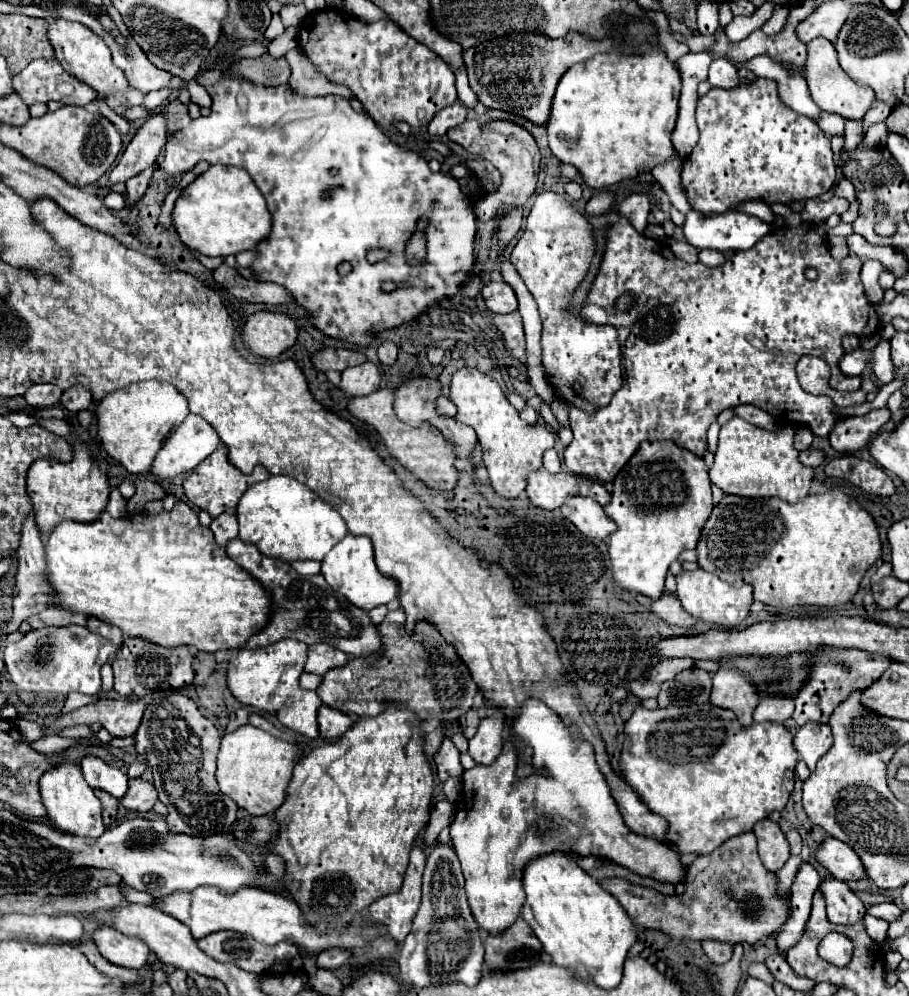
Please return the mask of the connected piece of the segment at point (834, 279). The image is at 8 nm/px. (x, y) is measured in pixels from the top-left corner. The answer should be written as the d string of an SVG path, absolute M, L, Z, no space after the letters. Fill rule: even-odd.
M619 217L619 221L609 229L609 235L607 235L607 249L605 249L605 255L603 255L603 261L601 261L601 269L597 273L597 279L589 291L589 299L587 299L587 305L583 307L581 315L587 319L587 321L593 321L593 323L611 323L611 325L631 325L631 333L627 337L627 349L625 349L625 383L623 387L615 393L615 397L611 399L611 405L607 405L605 409L599 409L595 415L589 415L585 411L577 411L573 407L569 407L569 419L571 419L571 429L573 429L573 441L567 445L565 453L563 453L563 461L567 465L569 471L573 473L583 473L583 475L589 475L589 477L597 477L601 481L613 481L617 477L617 473L623 469L623 465L633 457L633 453L637 451L639 443L643 441L661 441L661 439L671 439L675 441L679 447L703 457L705 449L707 449L707 429L709 425L717 419L717 415L723 411L723 409L729 409L729 407L737 407L737 405L743 405L743 403L751 403L751 405L757 405L759 409L765 409L767 413L771 413L773 417L777 417L779 421L783 419L783 423L803 423L803 425L809 425L813 429L813 435L821 435L821 437L827 437L831 427L835 425L837 417L831 413L833 409L833 401L831 397L827 395L811 395L811 393L805 393L797 381L797 375L795 375L795 365L797 361L801 359L801 355L815 355L815 357L821 357L825 359L825 363L830 367L830 379L829 385L837 391L857 391L861 387L861 379L859 376L847 377L841 373L839 369L839 359L843 357L843 347L841 347L841 339L845 335L857 335L857 337L867 337L867 335L875 335L879 333L881 329L881 321L873 309L873 305L867 301L867 295L863 291L863 283L861 283L861 277L859 277L859 271L861 271L861 259L859 257L853 257L849 255L847 259L843 261L835 261L831 255L829 255L829 249L827 249L827 243L825 239L809 225L809 223L803 223L801 227L795 227L795 229L781 229L781 231L771 231L767 233L767 237L763 237L753 249L747 249L747 251L737 251L733 253L721 267L705 267L703 263L695 263L695 265L689 265L681 259L677 259L669 245L665 245L663 241L657 241L657 239L649 239L645 237L643 233L637 233L633 229L633 225L625 219L625 217ZM805 267L815 267L819 277L815 281L807 281L805 277ZM623 293L629 293L635 297L635 305L629 309L629 311L617 311L615 303L617 299L623 295Z

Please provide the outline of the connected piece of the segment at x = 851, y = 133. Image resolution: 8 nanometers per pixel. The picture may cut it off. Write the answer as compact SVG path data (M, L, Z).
M847 119L845 121L845 145L843 147L847 151L855 149L863 141L863 135L865 135L863 121L851 121L851 119Z

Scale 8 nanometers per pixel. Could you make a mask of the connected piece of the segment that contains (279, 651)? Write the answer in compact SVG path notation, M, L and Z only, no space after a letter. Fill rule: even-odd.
M281 639L263 649L239 649L227 667L227 687L243 705L275 713L285 727L315 739L319 735L317 709L323 703L315 691L303 691L299 687L299 677L307 661L307 649L309 645L297 639Z

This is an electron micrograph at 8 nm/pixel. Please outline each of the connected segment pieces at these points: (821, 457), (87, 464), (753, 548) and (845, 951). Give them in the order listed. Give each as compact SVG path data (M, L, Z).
M807 449L807 451L799 453L799 459L801 459L801 463L805 463L809 467L819 467L825 461L825 453L819 449Z
M73 443L73 459L69 463L57 463L51 459L39 459L31 465L27 475L27 493L31 497L35 523L41 535L49 535L61 521L93 523L107 509L109 481L107 475L89 457L89 449L81 443Z
M843 491L807 495L793 505L777 497L745 499L725 495L721 503L713 507L703 527L697 555L699 567L717 573L717 577L729 585L741 587L743 583L751 583L755 599L765 605L779 609L789 609L793 605L835 607L847 603L859 591L863 575L881 557L881 539L873 517Z
M829 933L819 945L819 955L833 965L847 965L849 957L853 955L853 943L849 937Z

